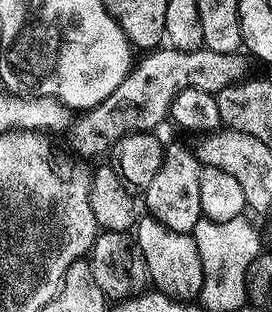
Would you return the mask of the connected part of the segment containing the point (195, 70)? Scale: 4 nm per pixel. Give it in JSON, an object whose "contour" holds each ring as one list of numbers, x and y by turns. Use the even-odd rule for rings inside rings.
{"contour":[[156,48,142,55,143,59,136,61,132,65,131,71,125,76,125,80,121,80,121,84,117,84,117,88,113,88,113,92,109,92,109,96,105,96,105,100,98,102,96,106,90,110,82,111,71,123,71,126,65,131,65,138,72,146,70,149,74,151,80,159,99,158,108,153,117,140,121,140,121,136,126,134,137,134,140,132,151,132,164,121,168,121,171,113,171,105,177,96,177,92,181,92,185,88,201,88,205,92,216,95,221,88,225,88,230,82,242,79,245,71,241,63,235,59,236,55,231,52,222,50,209,50,200,48,197,50,177,50,174,48]]}

